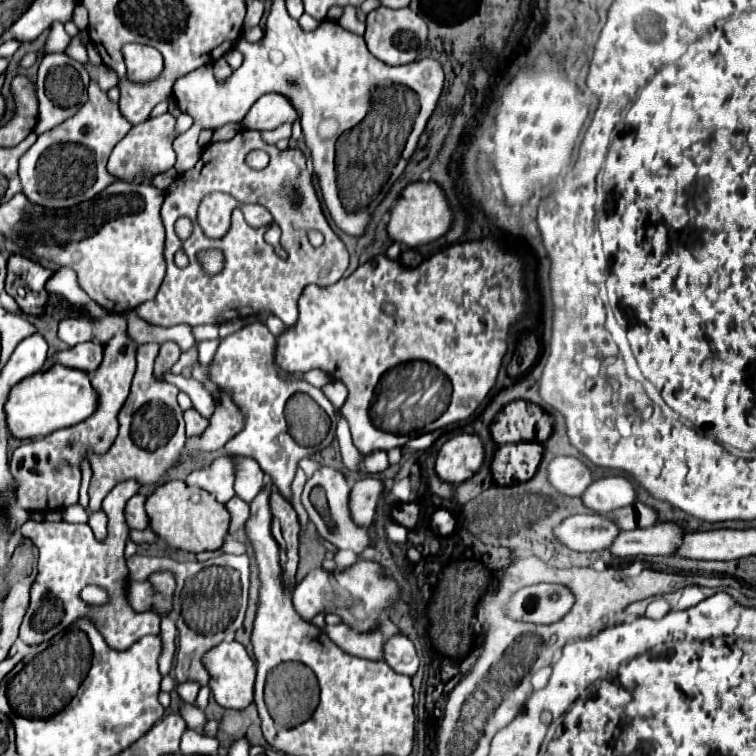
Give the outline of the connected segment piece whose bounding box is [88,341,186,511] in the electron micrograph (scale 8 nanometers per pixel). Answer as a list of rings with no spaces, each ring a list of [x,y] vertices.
[[[144,343],[138,347],[138,369],[132,381],[132,391],[118,413],[118,437],[110,445],[110,449],[102,455],[88,453],[92,479],[90,479],[90,511],[100,511],[104,497],[118,485],[120,481],[134,479],[142,487],[156,485],[170,469],[174,469],[182,461],[182,453],[186,447],[184,419],[178,407],[178,387],[152,379],[154,357],[158,355],[158,343]]]

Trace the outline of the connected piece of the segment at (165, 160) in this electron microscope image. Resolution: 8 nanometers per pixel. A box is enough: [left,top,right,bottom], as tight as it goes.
[108,115,178,183]

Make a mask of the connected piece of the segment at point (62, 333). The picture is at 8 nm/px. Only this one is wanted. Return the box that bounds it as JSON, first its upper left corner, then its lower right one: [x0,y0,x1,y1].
[58,319,94,347]

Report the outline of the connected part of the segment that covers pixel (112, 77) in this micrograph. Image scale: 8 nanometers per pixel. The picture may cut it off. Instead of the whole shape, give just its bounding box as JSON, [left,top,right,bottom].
[86,65,120,91]

